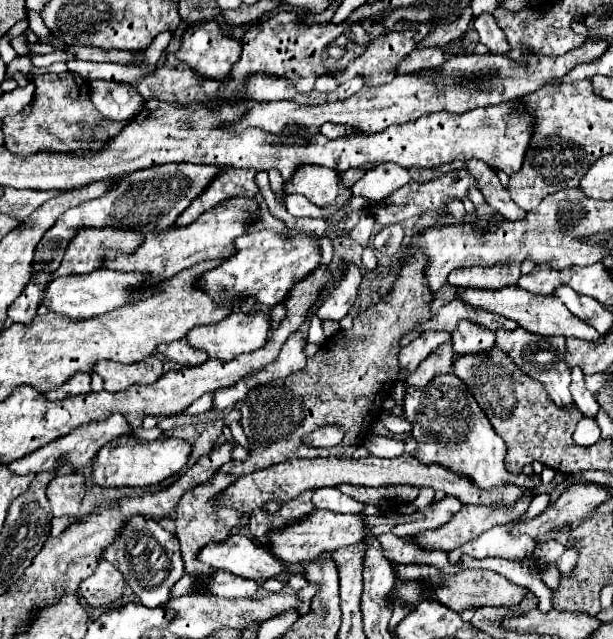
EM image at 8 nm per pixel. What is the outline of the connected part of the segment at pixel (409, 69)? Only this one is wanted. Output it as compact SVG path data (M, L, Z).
M427 47L427 49L415 49L411 55L405 57L405 61L397 67L397 73L403 75L419 75L425 69L437 69L445 63L445 51L443 47Z

